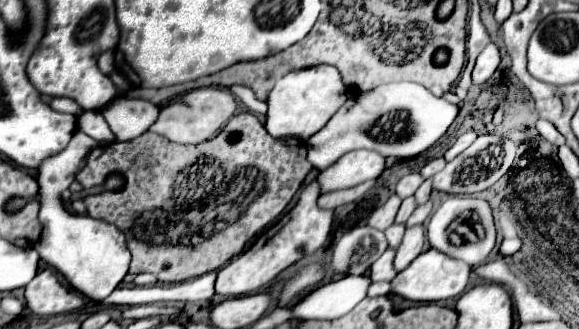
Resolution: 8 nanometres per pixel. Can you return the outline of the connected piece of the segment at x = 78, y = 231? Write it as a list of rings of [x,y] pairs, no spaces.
[[[77,130],[67,144],[67,148],[51,158],[47,158],[39,166],[39,192],[41,192],[41,210],[39,210],[39,222],[43,226],[41,238],[37,242],[39,256],[57,268],[69,284],[89,296],[95,302],[105,300],[125,278],[131,262],[131,252],[125,242],[125,234],[117,230],[113,224],[89,218],[85,214],[69,214],[61,204],[61,192],[69,188],[69,184],[75,180],[77,172],[85,164],[85,156],[91,148],[95,148],[97,142]]]

